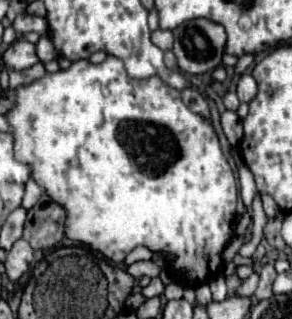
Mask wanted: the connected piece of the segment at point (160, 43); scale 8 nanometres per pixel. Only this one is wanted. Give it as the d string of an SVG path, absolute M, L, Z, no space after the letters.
M158 28L156 32L152 32L152 42L154 42L160 50L170 50L170 48L172 48L172 32Z

